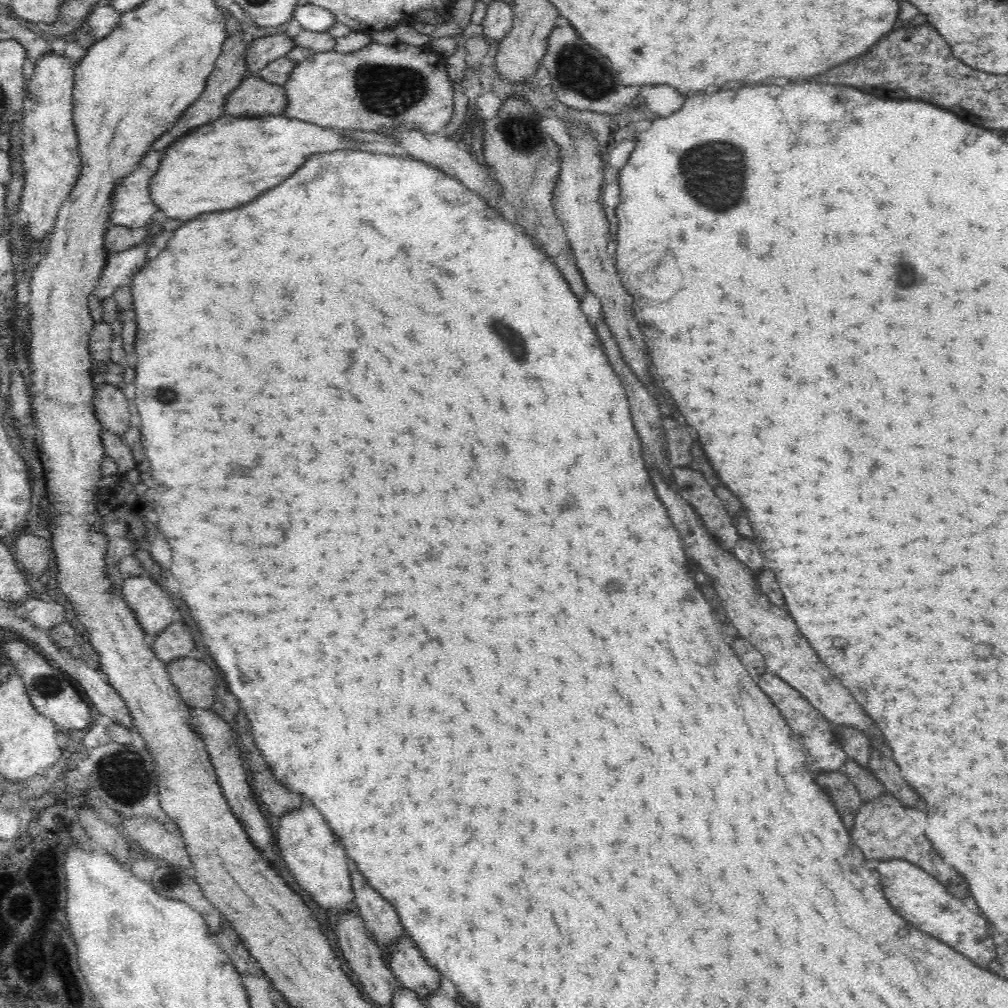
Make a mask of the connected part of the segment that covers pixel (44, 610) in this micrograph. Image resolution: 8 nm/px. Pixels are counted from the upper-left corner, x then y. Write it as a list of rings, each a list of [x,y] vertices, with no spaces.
[[[23,599],[26,602],[26,612],[29,622],[34,627],[39,628],[44,634],[49,634],[52,628],[63,624],[66,621],[66,611],[62,604],[49,600],[42,599]]]

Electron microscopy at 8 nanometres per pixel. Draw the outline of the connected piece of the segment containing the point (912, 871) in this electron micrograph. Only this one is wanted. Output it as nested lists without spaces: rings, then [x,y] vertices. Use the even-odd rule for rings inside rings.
[[[894,858],[890,862],[880,862],[876,870],[880,872],[884,896],[898,916],[908,920],[914,928],[930,934],[956,952],[964,954],[974,964],[982,968],[990,966],[990,962],[996,958],[996,946],[994,938],[990,936],[988,920],[982,914],[972,912],[964,900],[954,898],[954,894],[948,892],[936,878],[932,878],[928,872],[916,868],[906,860]]]

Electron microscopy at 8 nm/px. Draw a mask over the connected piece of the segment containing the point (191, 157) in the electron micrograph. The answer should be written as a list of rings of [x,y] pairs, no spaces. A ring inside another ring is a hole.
[[[223,114],[200,128],[192,128],[192,132],[186,132],[180,140],[176,140],[176,144],[170,144],[162,152],[160,166],[149,180],[148,194],[158,214],[164,212],[163,220],[190,220],[202,212],[232,210],[288,178],[304,162],[306,154],[348,149],[354,142],[345,141],[339,130],[321,128],[317,124],[286,116],[238,117]]]

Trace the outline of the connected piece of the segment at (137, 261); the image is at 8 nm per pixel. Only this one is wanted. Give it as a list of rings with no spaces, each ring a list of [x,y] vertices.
[[[140,243],[128,250],[108,253],[102,276],[92,289],[91,294],[98,300],[104,300],[112,297],[116,288],[120,285],[132,282],[135,274],[151,256],[148,248],[150,247]]]

